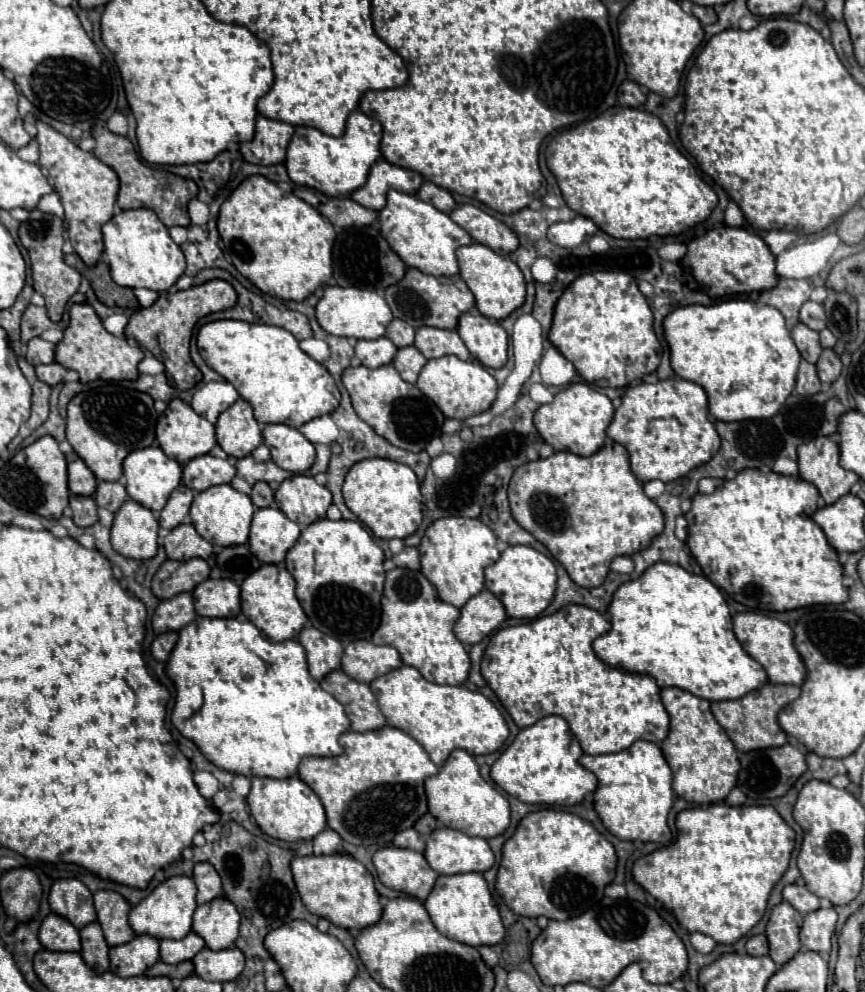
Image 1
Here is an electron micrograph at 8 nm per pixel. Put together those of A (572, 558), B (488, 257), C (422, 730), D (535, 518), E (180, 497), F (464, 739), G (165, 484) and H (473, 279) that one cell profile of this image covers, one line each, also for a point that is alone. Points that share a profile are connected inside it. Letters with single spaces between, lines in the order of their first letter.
A D
B H
C F
E
G

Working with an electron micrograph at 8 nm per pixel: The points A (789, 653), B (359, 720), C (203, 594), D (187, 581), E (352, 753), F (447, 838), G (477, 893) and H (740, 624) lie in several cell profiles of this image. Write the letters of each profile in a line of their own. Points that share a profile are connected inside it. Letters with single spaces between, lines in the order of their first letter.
A H
B
C
D
E
F
G

